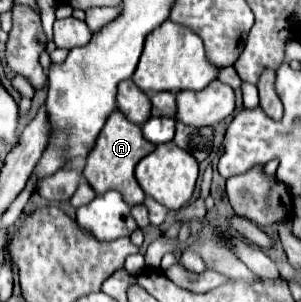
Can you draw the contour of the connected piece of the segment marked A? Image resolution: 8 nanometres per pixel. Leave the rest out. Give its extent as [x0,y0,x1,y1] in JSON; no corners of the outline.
[85,111,155,205]

